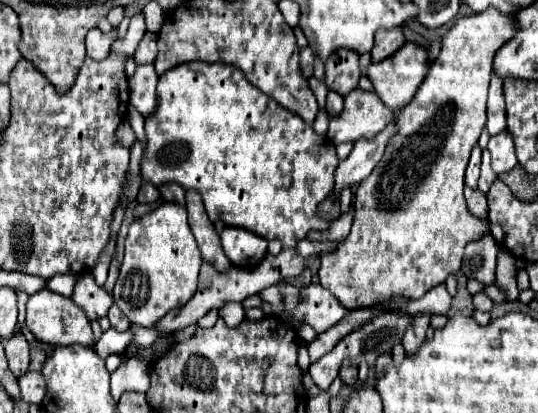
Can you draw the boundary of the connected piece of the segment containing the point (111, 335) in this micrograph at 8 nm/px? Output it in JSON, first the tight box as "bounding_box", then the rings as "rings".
{"bounding_box":[94,327,132,359],"rings":[[[110,327],[108,331],[102,333],[102,337],[100,337],[100,341],[94,345],[94,349],[96,349],[96,353],[98,353],[102,359],[106,359],[110,353],[122,355],[122,353],[128,349],[130,343],[132,343],[132,331],[130,331],[130,329],[126,329],[124,333],[120,333],[120,331],[116,331],[116,329]]]}

